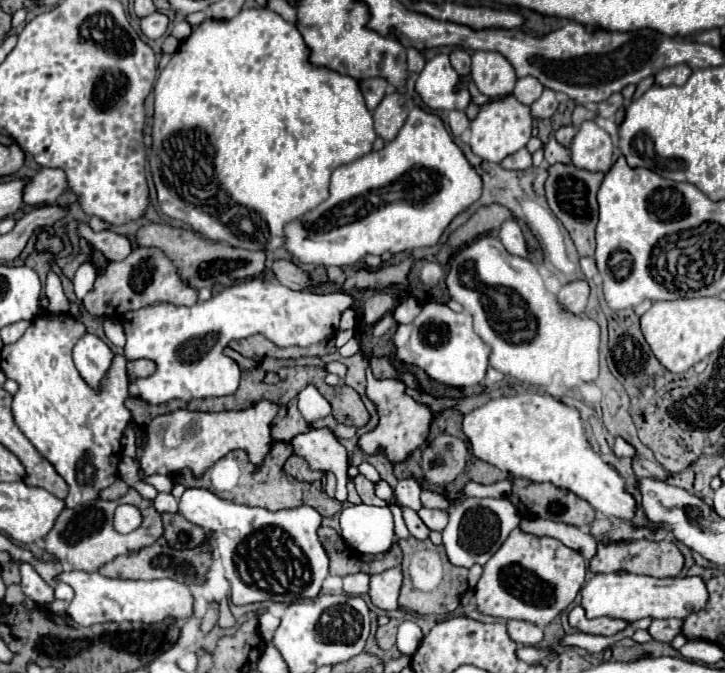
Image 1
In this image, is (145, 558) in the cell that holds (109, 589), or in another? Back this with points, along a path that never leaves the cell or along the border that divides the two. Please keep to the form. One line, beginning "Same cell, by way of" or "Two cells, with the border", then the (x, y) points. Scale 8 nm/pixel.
Two cells, with the border (99, 571), (99, 574), (107, 576), (107, 578), (129, 580), (152, 580), (161, 578), (171, 578), (171, 580), (176, 580), (177, 582), (186, 584)

